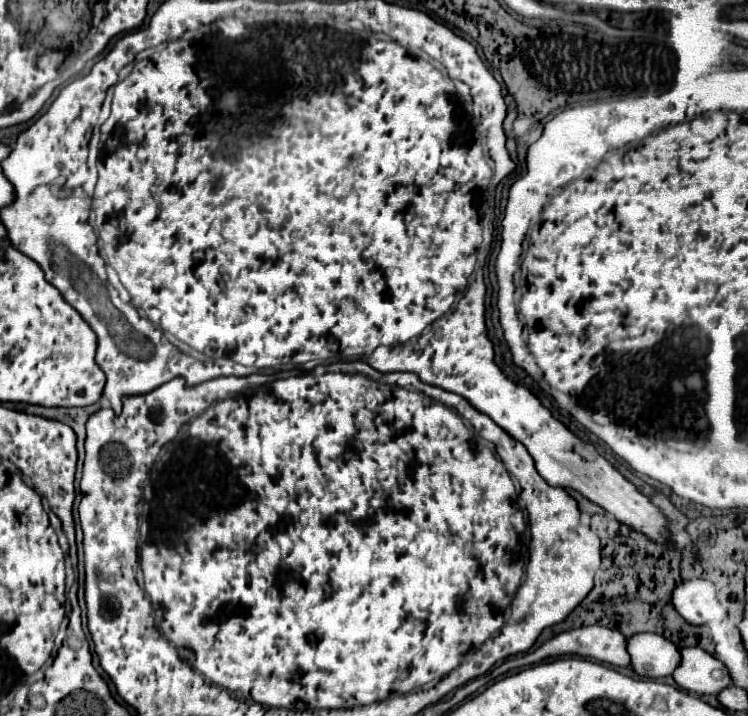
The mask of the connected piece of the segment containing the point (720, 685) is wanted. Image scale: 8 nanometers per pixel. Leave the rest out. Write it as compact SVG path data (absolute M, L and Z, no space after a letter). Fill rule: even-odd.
M686 647L680 653L682 663L674 671L674 679L682 689L700 695L714 695L732 685L726 665L704 649Z

